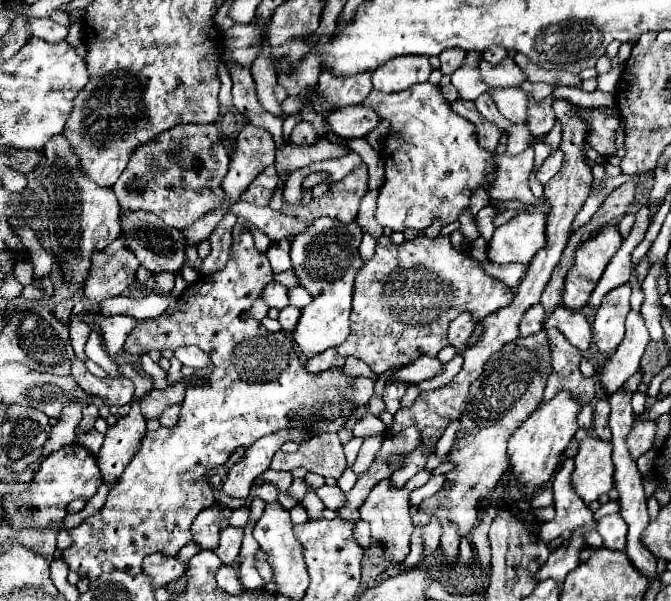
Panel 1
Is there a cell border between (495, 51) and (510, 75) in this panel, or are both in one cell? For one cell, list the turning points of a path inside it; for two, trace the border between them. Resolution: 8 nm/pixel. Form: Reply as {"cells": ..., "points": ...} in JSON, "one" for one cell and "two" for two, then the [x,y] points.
{"cells":"two","points":[[481,59],[484,59],[486,60],[486,62],[489,62],[493,65],[500,65],[508,57]]}

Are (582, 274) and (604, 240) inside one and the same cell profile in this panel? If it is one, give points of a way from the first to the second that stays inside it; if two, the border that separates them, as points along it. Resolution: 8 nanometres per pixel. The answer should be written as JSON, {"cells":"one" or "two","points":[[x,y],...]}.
{"cells":"one","points":[[597,258]]}

